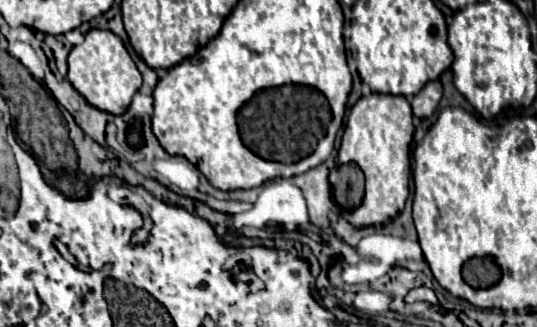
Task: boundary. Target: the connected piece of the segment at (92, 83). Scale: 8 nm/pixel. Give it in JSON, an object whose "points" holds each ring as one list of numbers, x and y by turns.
{"points":[[99,28,89,30,85,34,85,40,73,46,69,54,67,78,91,106,111,114,123,114,131,104,133,94,141,88,141,74,129,50,125,48,123,40,111,30,99,30]]}

